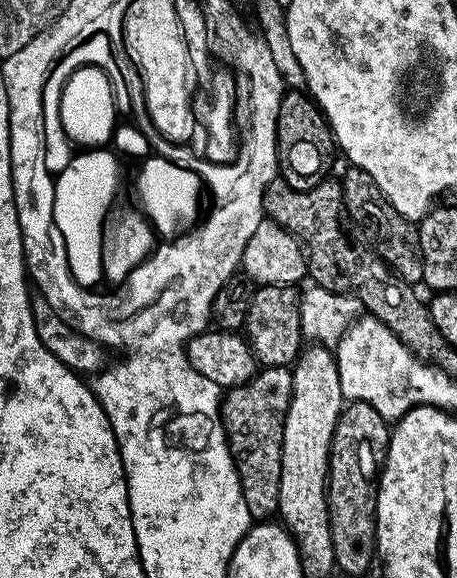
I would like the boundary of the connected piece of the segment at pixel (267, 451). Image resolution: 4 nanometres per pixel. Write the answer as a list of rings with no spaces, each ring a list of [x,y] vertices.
[[[265,366],[259,367],[248,382],[229,389],[222,397],[222,427],[226,429],[226,442],[240,478],[244,506],[248,506],[248,514],[258,522],[269,521],[278,511],[284,418],[291,398],[291,369]]]

